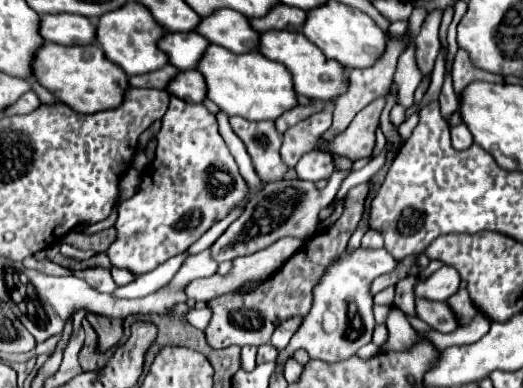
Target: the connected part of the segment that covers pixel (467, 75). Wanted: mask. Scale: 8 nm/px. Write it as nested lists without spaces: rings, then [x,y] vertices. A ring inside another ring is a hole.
[[[459,50],[457,56],[455,56],[455,64],[453,64],[453,74],[451,74],[451,78],[453,78],[453,90],[455,90],[457,100],[461,100],[461,92],[463,92],[473,80],[477,80],[477,82],[483,82],[483,80],[485,80],[485,82],[505,82],[503,74],[489,74],[489,72],[485,72],[485,70],[475,68],[475,66],[471,64],[467,52],[463,52],[463,50]]]

